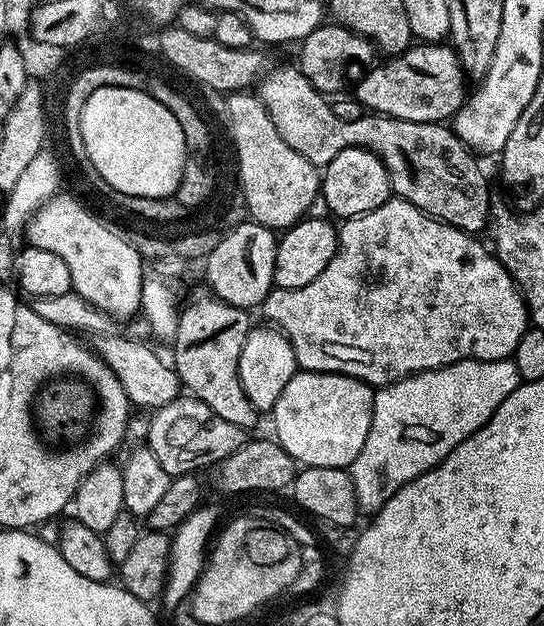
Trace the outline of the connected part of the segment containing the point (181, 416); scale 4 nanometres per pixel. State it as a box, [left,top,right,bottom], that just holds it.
[147,397,243,477]

